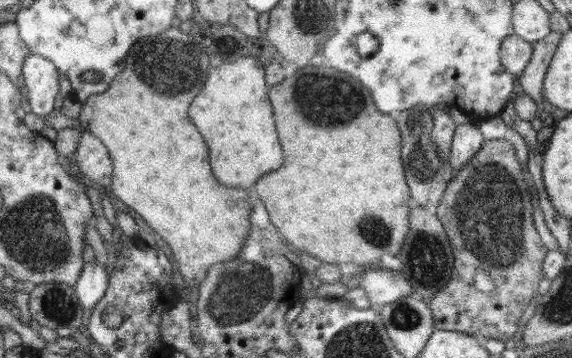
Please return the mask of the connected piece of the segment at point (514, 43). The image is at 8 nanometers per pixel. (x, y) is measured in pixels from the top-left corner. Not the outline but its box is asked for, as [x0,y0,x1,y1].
[500,35,533,79]

